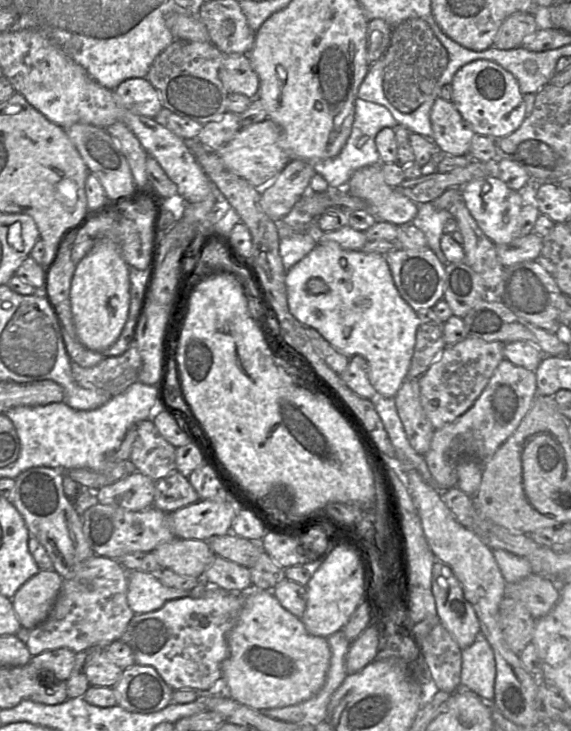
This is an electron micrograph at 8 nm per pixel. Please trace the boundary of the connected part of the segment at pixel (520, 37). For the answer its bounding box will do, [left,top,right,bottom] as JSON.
[493,12,538,50]

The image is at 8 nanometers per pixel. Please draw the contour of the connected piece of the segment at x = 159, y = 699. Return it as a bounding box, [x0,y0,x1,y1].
[112,664,174,713]

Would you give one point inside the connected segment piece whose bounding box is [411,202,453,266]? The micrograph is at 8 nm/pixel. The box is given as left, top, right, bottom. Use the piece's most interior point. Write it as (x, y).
(430, 220)

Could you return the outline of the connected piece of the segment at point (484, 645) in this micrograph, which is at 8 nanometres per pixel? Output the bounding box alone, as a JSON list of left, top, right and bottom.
[461,631,496,703]

